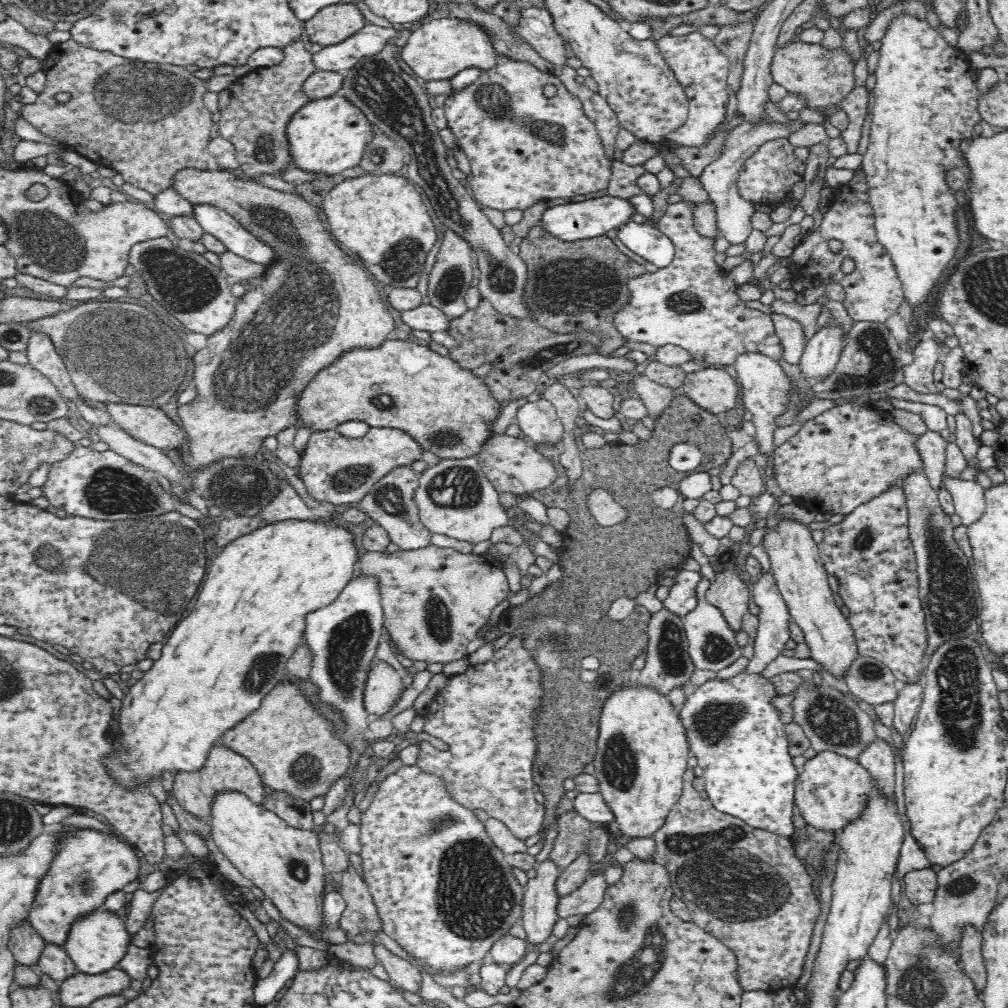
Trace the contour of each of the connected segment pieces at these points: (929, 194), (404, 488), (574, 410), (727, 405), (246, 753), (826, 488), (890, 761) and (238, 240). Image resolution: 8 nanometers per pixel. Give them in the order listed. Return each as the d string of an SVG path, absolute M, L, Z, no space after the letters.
M906 13L896 14L888 24L881 44L874 72L876 81L869 142L860 168L868 185L878 241L892 257L906 301L912 307L920 308L936 290L940 276L948 270L948 264L960 246L956 228L958 202L944 178L949 169L966 167L960 142L972 138L976 122L981 122L978 112L980 91L972 79L974 68L966 54L946 43L925 19Z
M398 467L381 478L368 494L359 500L358 506L368 514L368 517L383 526L389 534L391 542L398 544L401 550L416 550L430 545L431 532L419 519L418 505L413 496L419 487L420 474L410 467Z
M557 380L546 383L542 389L543 398L550 401L563 426L568 429L575 425L578 418L578 405L574 396Z
M704 365L698 372L688 373L683 383L683 393L708 412L720 414L736 406L738 400L738 384L724 370L717 370Z
M280 682L268 696L262 700L262 706L236 728L230 728L222 736L222 744L228 749L247 758L260 774L263 785L273 790L285 790L297 798L312 800L314 796L322 796L329 791L350 768L350 749L344 745L340 736L336 735L333 723L314 708L312 703L301 693L292 682Z
M856 403L834 406L807 420L794 436L775 448L773 459L777 483L795 501L815 512L846 516L888 486L901 484L908 472L925 470L914 442L916 435L908 434L898 426L890 411L876 411Z
M877 737L856 759L866 768L874 783L882 789L882 793L894 794L894 754L885 740Z
M192 204L192 216L206 233L216 237L228 251L264 267L275 260L275 251L257 240L225 210L211 204Z

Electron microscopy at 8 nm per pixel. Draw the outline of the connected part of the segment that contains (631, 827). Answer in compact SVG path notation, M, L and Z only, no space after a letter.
M645 684L616 686L606 698L600 716L597 733L597 750L590 762L594 767L593 776L599 783L599 793L615 816L615 822L625 838L646 838L663 826L668 812L683 792L684 774L690 763L690 743L686 727L680 721L668 695Z

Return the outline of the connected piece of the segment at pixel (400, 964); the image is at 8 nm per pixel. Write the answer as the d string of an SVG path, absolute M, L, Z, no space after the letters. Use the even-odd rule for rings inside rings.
M381 943L373 945L373 948L374 954L380 964L384 966L391 984L399 987L402 991L419 994L423 984L423 972L420 971L420 968L396 956L396 954L387 950Z

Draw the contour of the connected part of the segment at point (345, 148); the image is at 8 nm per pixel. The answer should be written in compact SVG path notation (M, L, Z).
M334 94L309 101L290 116L286 126L290 165L320 177L340 174L348 168L358 169L364 148L374 137L374 130L364 113L344 97Z

